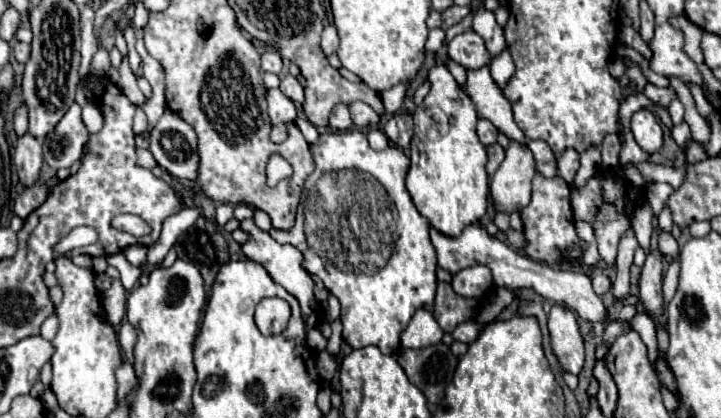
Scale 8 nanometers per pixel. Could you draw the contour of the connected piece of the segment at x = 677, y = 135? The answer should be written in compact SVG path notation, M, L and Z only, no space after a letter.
M685 120L679 126L673 126L673 138L679 146L685 146L691 140L691 130L689 130L689 124Z

